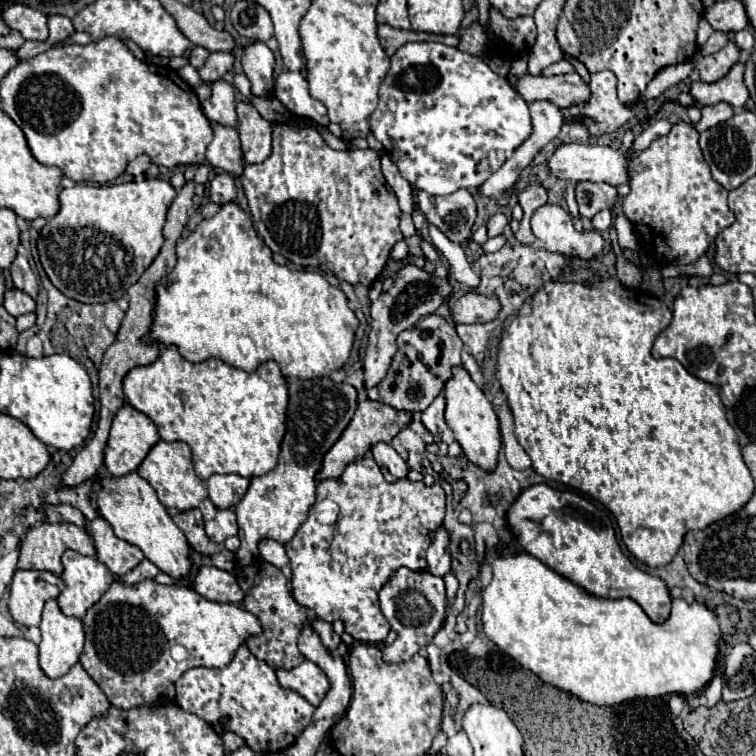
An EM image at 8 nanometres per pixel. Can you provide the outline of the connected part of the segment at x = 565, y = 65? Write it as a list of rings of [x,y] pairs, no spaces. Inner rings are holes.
[[[565,58],[559,60],[559,62],[555,62],[555,64],[551,64],[549,68],[543,70],[545,76],[553,76],[553,74],[571,74],[571,72],[575,72],[575,68],[573,68]]]

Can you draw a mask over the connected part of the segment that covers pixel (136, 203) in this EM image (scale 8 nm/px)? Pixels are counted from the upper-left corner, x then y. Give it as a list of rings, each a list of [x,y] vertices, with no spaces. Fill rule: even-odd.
[[[161,178],[113,186],[75,184],[73,188],[63,188],[59,194],[61,210],[47,222],[47,226],[41,230],[41,238],[37,240],[41,264],[53,286],[59,288],[65,296],[83,304],[103,304],[119,300],[159,254],[163,246],[165,216],[175,194],[175,188]]]

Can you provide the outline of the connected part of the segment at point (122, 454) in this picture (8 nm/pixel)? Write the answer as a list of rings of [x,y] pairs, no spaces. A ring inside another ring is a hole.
[[[125,404],[123,408],[117,410],[113,424],[111,424],[111,432],[107,438],[107,446],[105,446],[105,456],[103,456],[103,464],[107,468],[107,472],[111,476],[123,476],[129,472],[135,472],[137,466],[143,462],[143,458],[147,456],[147,452],[153,448],[153,444],[159,442],[159,432],[155,428],[155,424],[139,410],[135,410],[131,404]]]

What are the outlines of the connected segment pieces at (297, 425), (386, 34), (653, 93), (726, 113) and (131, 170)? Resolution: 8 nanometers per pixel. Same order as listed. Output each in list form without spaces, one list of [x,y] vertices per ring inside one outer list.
[[[287,378],[287,386],[287,432],[281,442],[279,464],[269,474],[251,478],[247,494],[235,508],[241,540],[237,566],[247,566],[249,560],[259,556],[259,540],[273,538],[281,544],[287,544],[295,536],[297,528],[307,520],[307,512],[315,502],[315,476],[323,466],[323,456],[341,438],[357,410],[357,390],[347,382],[333,382],[331,378]]]
[[[379,24],[377,26],[377,36],[381,40],[383,50],[387,52],[387,56],[393,56],[393,52],[407,42],[443,42],[447,46],[457,46],[457,36],[437,36],[437,34],[425,34],[425,32],[413,32],[413,30],[397,30],[391,28],[387,24]]]
[[[683,62],[683,64],[675,64],[675,66],[667,66],[663,72],[659,72],[647,86],[647,90],[637,98],[637,102],[645,102],[645,100],[651,100],[651,98],[657,98],[661,96],[669,86],[673,84],[679,84],[681,80],[689,78],[689,74],[693,72],[693,66],[689,62]]]
[[[719,102],[719,104],[715,104],[715,106],[705,106],[705,108],[701,108],[701,114],[703,114],[701,122],[695,124],[695,128],[697,128],[699,132],[703,132],[705,128],[711,128],[711,126],[717,126],[717,124],[729,120],[729,118],[735,114],[735,110],[733,110],[727,102]]]
[[[137,156],[135,160],[131,160],[129,162],[129,166],[127,166],[127,174],[131,174],[135,180],[137,178],[143,178],[145,174],[145,170],[151,166],[151,160],[149,160],[149,156]]]

